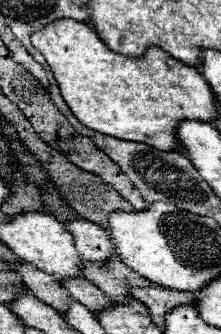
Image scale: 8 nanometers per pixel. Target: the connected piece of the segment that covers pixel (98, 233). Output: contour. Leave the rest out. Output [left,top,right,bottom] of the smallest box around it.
[65,220,115,262]

